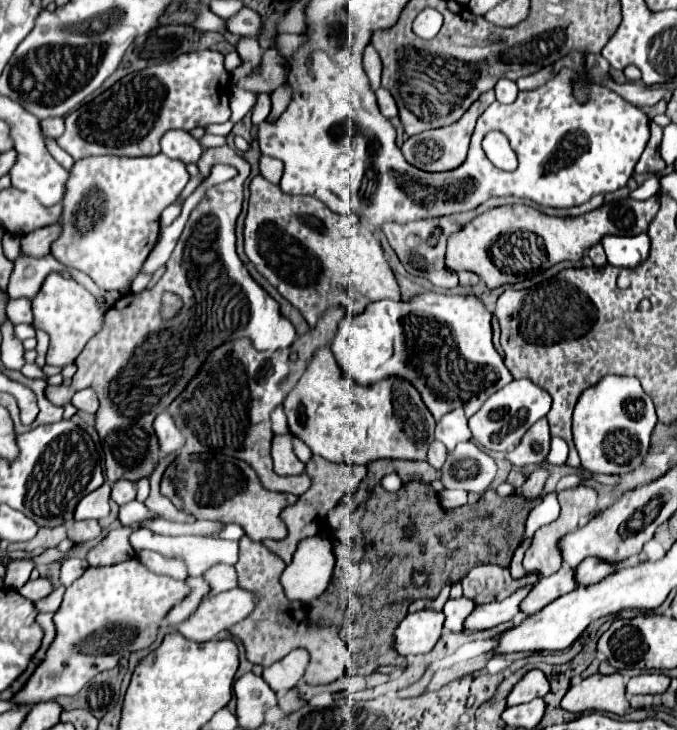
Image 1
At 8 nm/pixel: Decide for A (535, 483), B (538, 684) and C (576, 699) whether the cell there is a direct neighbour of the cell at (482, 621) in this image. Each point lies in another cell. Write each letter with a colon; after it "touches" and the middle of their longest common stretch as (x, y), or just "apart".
A: apart
B: apart
C: apart

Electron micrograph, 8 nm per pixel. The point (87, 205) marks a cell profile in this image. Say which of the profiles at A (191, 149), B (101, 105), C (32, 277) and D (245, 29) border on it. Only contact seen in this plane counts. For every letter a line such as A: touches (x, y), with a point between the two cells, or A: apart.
A: touches (173, 158)
B: touches (118, 155)
C: touches (58, 260)
D: apart

